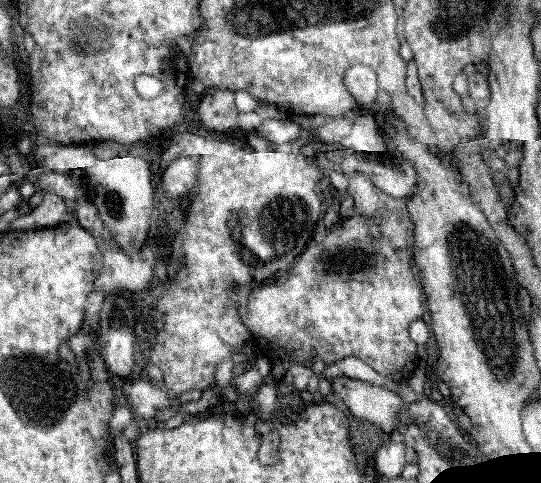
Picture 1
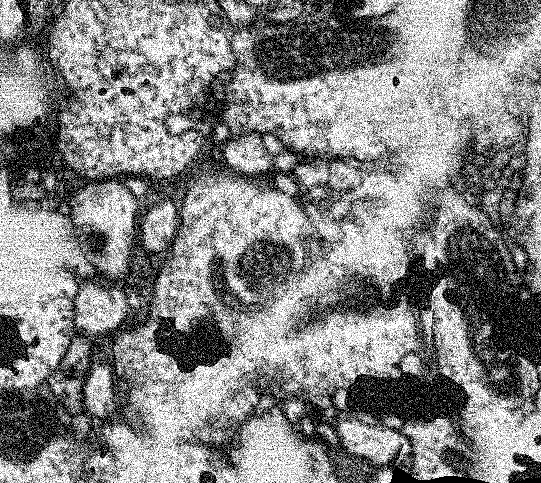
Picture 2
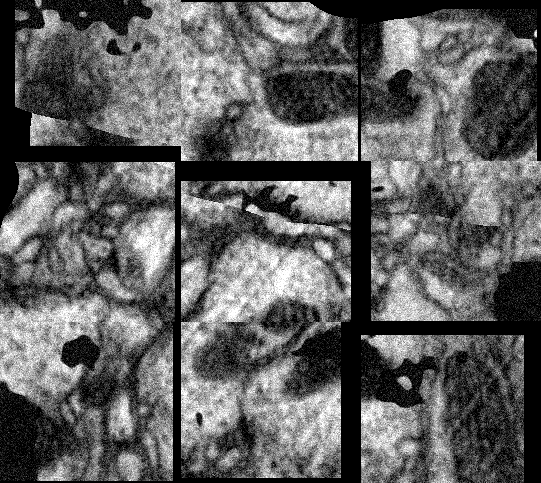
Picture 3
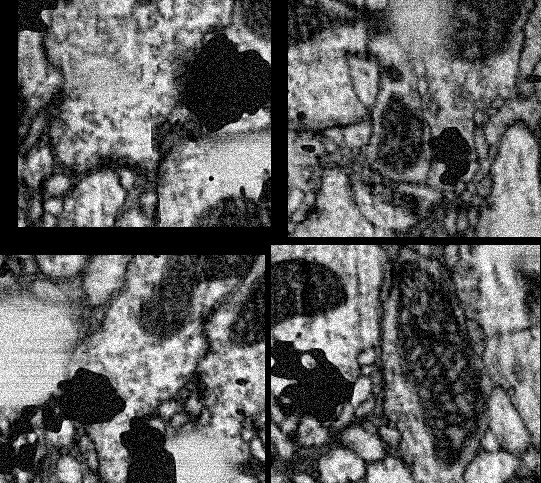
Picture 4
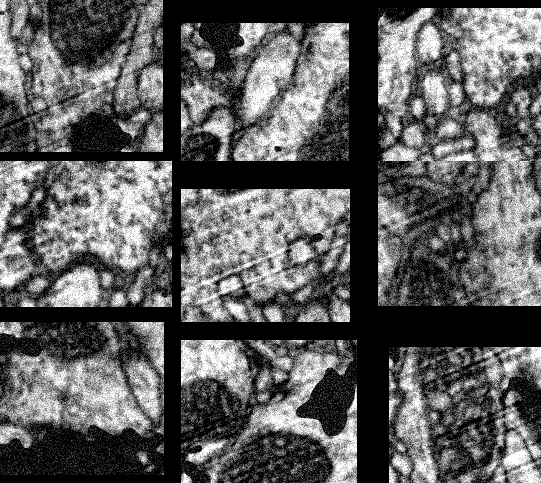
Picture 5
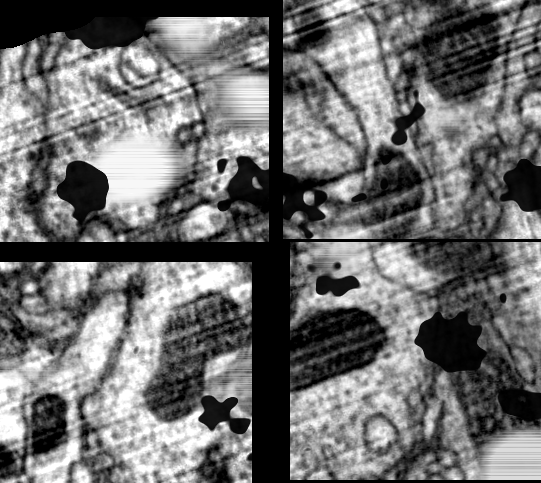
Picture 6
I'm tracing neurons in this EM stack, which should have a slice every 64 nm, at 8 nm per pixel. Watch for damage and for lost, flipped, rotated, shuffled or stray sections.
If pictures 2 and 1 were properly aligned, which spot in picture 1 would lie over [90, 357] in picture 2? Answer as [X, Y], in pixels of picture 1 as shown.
[110, 318]

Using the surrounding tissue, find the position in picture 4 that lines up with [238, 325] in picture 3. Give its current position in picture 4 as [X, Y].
[181, 278]

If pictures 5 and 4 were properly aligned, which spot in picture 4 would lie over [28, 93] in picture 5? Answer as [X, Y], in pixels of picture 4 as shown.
[423, 94]

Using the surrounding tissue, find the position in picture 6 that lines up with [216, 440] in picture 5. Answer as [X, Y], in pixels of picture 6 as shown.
[229, 352]

